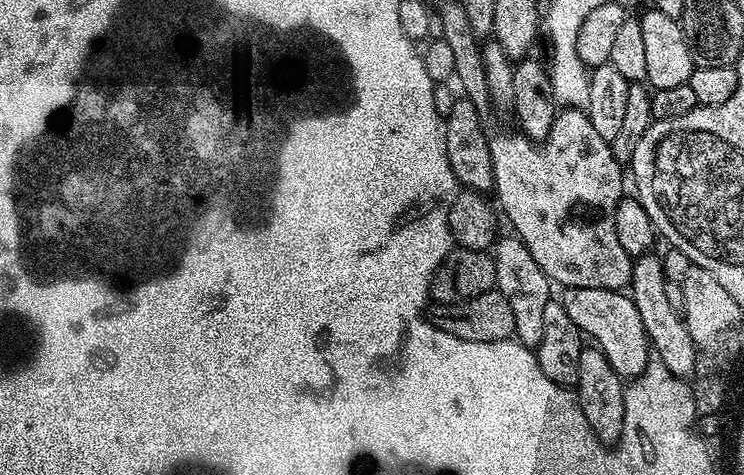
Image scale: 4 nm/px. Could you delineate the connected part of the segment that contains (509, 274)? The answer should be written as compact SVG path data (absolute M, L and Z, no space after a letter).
M515 234L501 235L494 245L494 259L496 262L496 288L509 302L511 313L514 314L514 336L521 344L530 349L535 349L538 342L542 342L542 317L550 299L550 281L534 262L530 250L520 241Z

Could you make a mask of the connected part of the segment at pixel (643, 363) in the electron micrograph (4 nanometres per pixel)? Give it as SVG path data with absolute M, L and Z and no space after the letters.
M578 286L564 288L562 303L566 314L570 314L570 322L578 326L585 337L588 336L593 345L614 366L621 378L638 378L646 370L650 359L648 335L642 326L642 317L638 315L638 306L634 306L631 295L623 291L602 290L594 286Z

